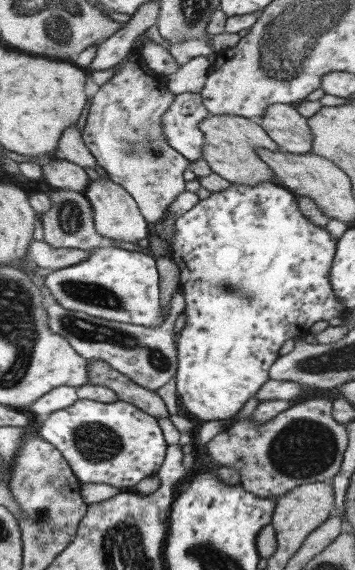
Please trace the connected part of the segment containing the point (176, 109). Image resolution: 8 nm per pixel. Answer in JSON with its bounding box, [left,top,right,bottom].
[159,93,208,162]

